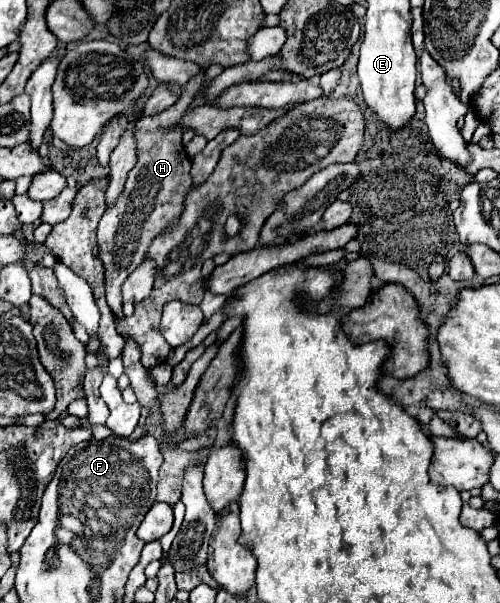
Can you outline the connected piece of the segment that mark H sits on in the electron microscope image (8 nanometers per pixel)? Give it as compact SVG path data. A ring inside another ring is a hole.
M204 74L192 78L182 96L174 106L162 114L144 116L136 122L136 140L138 140L138 164L130 170L122 194L116 198L114 206L108 206L98 224L98 248L100 258L106 268L106 300L112 308L116 320L124 318L122 312L122 294L120 286L128 274L146 258L150 242L166 232L170 226L178 224L184 210L184 198L192 188L190 178L190 158L182 144L180 118L184 116L190 100L200 88Z

